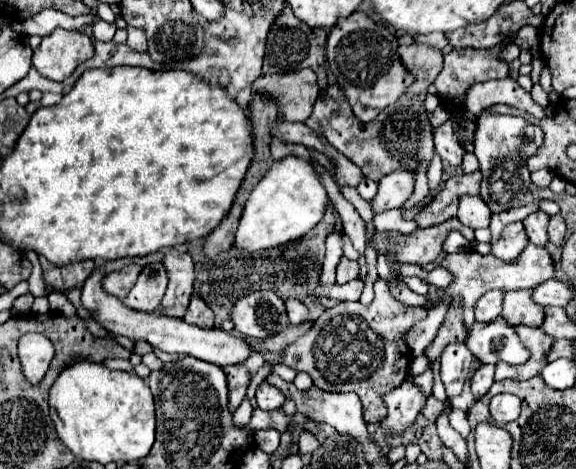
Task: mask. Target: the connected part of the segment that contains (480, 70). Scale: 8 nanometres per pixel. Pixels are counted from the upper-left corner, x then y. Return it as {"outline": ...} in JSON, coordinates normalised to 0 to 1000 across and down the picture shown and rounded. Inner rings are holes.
{"outline":[[[858,98],[851,107],[795,102],[771,119],[771,145],[757,162],[753,183],[760,196],[781,209],[781,235],[802,226],[806,200],[823,175],[865,171],[882,162],[882,136],[861,124],[868,102],[872,98]]]}

